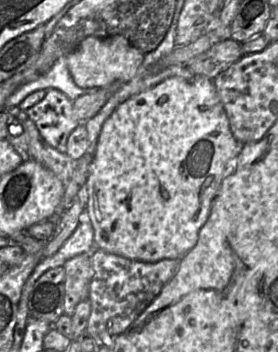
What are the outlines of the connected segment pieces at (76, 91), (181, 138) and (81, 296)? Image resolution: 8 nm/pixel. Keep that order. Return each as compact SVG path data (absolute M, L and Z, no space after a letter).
M66 56L56 60L50 70L35 81L29 82L19 87L5 101L4 108L18 106L29 94L38 90L57 89L64 93L70 100L94 93L99 88L80 88L78 87L67 67Z
M204 76L191 79L171 77L122 102L104 122L97 140L85 183L87 190L86 211L94 231L95 248L130 260L154 263L163 259L180 260L197 243L200 229L206 222L222 181L240 152L241 143L233 136L223 104L213 80Z
M82 253L64 264L65 299L64 314L72 317L76 306L89 298L90 283L93 277L90 253Z

